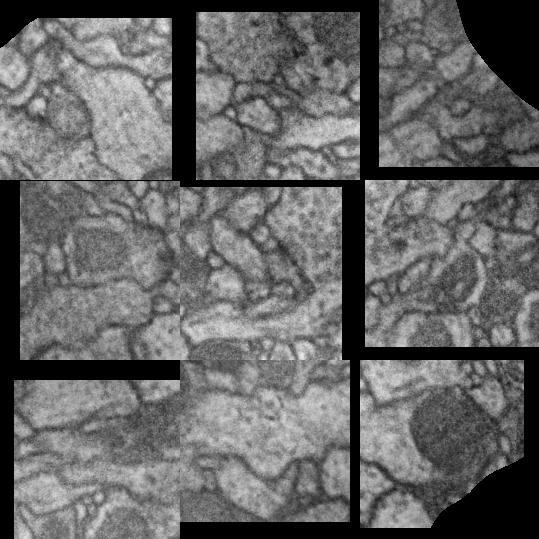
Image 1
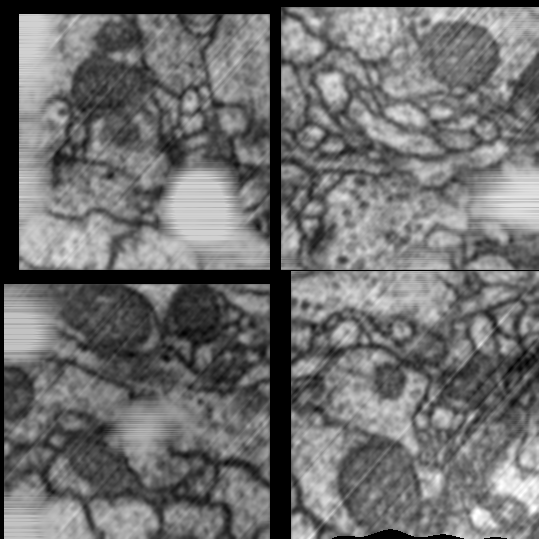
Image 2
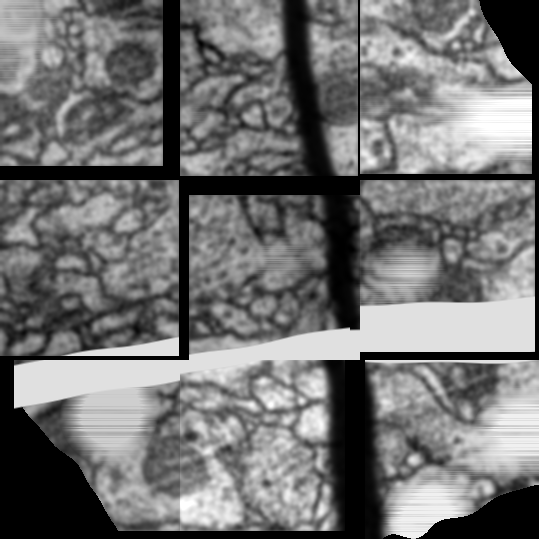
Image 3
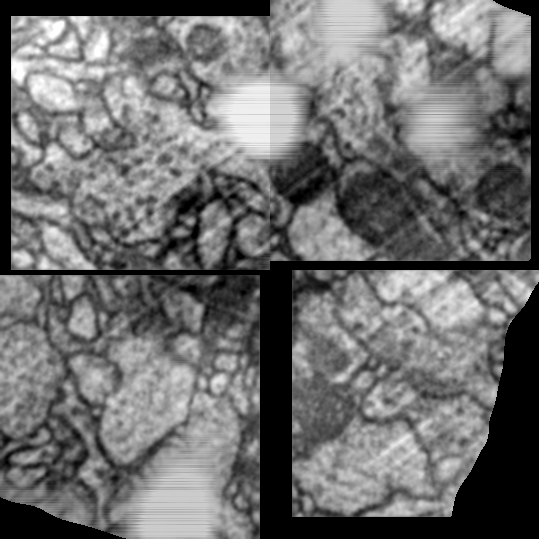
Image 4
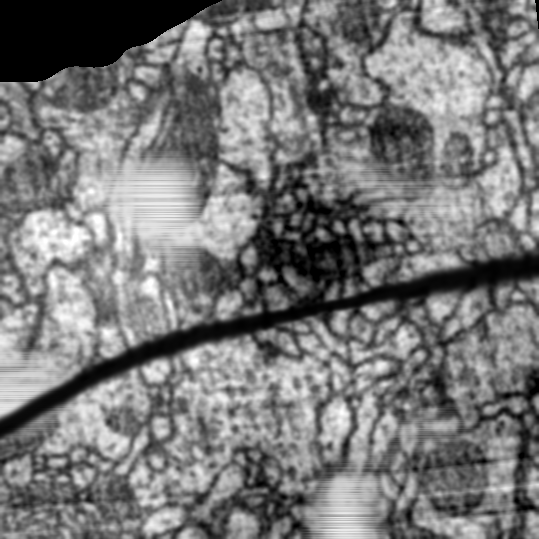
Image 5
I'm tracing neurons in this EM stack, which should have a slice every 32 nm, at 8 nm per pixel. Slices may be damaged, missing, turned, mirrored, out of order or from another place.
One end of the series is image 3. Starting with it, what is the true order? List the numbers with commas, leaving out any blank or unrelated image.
3, 1, 4, 2, 5

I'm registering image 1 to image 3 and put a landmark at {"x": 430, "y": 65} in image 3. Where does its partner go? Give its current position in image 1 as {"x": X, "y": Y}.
{"x": 117, "y": 471}

